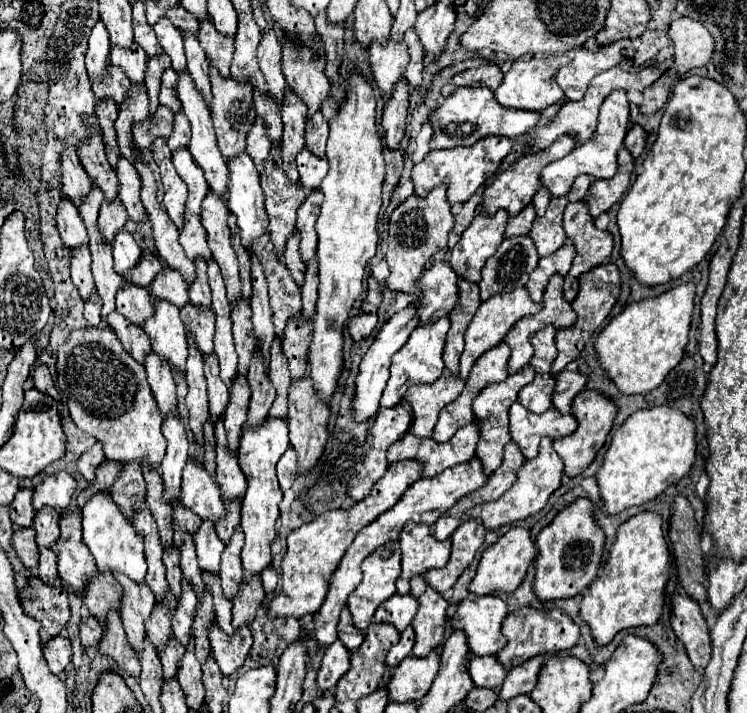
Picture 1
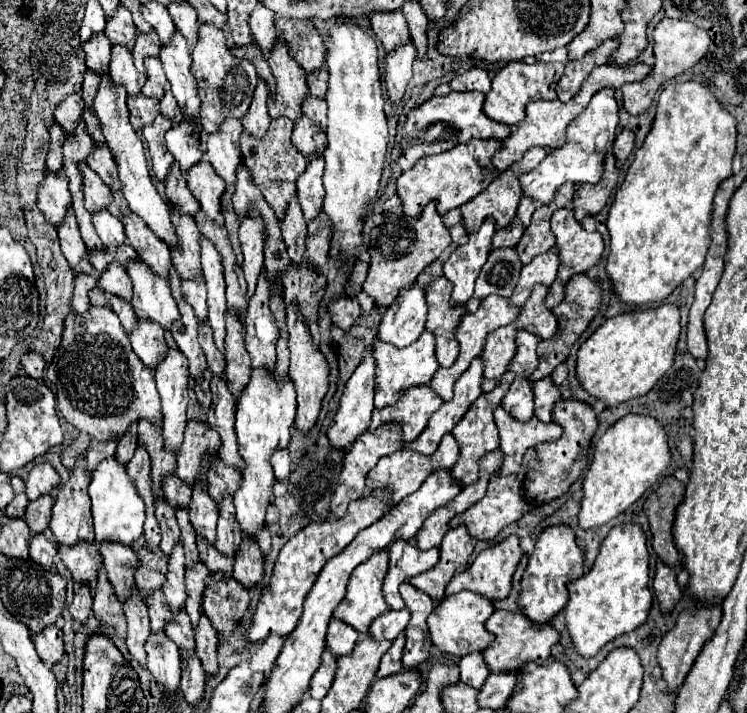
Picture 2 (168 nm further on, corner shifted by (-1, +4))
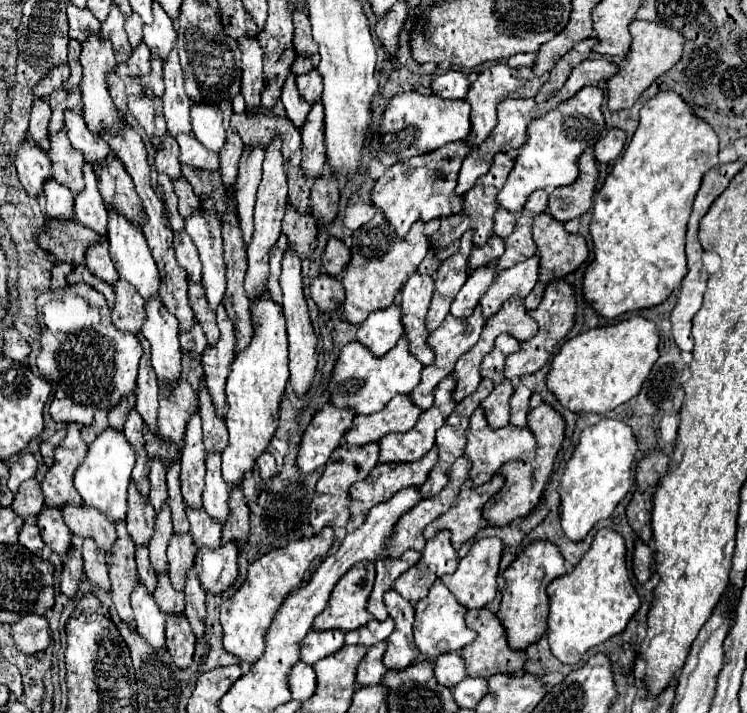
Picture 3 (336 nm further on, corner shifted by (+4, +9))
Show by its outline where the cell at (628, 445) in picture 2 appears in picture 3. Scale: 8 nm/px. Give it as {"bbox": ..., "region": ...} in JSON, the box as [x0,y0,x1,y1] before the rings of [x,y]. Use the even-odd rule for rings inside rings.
{"bbox":[561,418,639,540],"region":[[[605,418],[581,432],[579,444],[561,476],[561,526],[571,540],[583,540],[587,532],[603,518],[609,518],[615,506],[627,496],[633,484],[633,462],[639,442],[633,428],[621,420]]]}

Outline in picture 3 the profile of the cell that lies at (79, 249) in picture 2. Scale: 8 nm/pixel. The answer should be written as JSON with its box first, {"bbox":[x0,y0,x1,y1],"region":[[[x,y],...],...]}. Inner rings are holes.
{"bbox":[45,178,75,220],"region":[[[53,178],[45,184],[47,220],[75,220],[75,196]]]}

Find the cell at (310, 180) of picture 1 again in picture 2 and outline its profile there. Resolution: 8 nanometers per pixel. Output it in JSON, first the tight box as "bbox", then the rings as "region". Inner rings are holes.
{"bbox":[292,113,326,157],"region":[[[302,113],[302,117],[294,121],[292,143],[300,153],[310,157],[314,151],[326,149],[326,133],[318,125],[314,125],[314,121],[310,121],[308,115]]]}

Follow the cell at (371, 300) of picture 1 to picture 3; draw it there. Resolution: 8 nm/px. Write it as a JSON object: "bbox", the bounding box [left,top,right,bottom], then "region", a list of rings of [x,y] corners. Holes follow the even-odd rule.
{"bbox":[323,238,351,278],"region":[[[331,238],[327,242],[327,248],[325,248],[325,254],[323,254],[323,268],[329,276],[335,276],[339,278],[341,272],[345,270],[345,266],[349,264],[351,260],[351,250],[337,238]]]}

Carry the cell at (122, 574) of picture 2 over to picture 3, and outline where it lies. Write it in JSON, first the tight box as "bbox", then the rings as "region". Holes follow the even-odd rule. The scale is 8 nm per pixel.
{"bbox":[63,504,117,556],"region":[[[79,504],[79,508],[67,508],[67,512],[63,512],[63,520],[67,520],[67,526],[71,528],[71,532],[75,532],[75,536],[93,538],[97,546],[107,556],[111,556],[117,532],[115,524],[109,524],[109,520],[101,512],[95,512],[93,508]]]}

